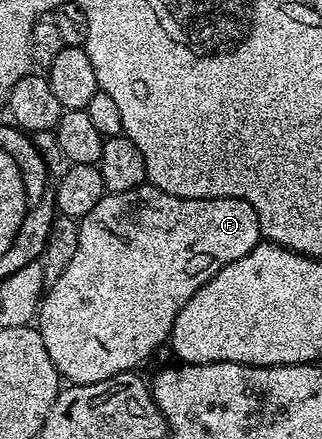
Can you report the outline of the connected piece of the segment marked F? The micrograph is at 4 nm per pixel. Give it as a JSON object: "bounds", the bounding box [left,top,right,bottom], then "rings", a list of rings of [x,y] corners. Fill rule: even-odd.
{"bounds":[35,184,263,386],"rings":[[[148,184],[131,192],[106,192],[79,225],[79,248],[71,264],[46,289],[35,319],[51,364],[62,379],[78,386],[136,371],[140,362],[166,345],[183,304],[228,262],[247,256],[263,238],[259,216],[247,200],[180,198]]]}

